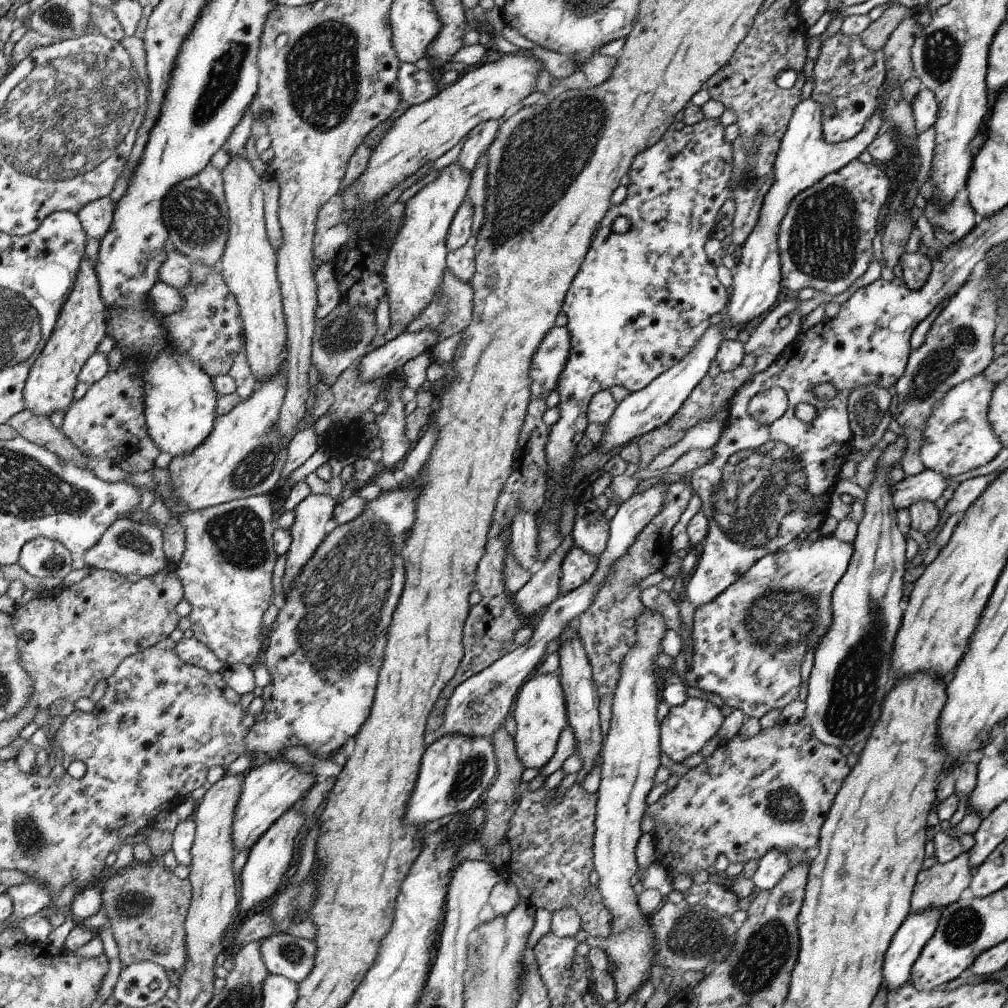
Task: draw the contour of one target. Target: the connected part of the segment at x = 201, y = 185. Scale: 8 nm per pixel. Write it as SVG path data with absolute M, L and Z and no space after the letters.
M210 162L203 171L176 184L163 203L163 219L170 233L167 240L170 248L185 254L194 263L214 267L222 259L222 250L226 250L230 234L226 185L218 168Z

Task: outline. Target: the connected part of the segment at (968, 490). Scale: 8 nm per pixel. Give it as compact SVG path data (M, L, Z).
M997 470L988 476L975 477L960 483L959 486L955 487L952 498L946 503L944 514L950 517L958 512L966 512L998 473L1001 472Z

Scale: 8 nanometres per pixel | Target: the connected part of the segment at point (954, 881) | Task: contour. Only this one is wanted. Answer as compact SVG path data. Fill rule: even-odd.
M966 851L953 861L944 864L937 862L922 869L913 890L911 912L923 913L930 908L942 910L956 902L970 884L970 869Z

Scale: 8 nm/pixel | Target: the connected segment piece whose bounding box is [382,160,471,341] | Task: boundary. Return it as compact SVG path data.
M457 161L439 170L435 180L426 184L414 196L407 200L406 218L400 232L391 244L383 268L383 280L386 284L390 307L390 327L383 337L386 341L395 339L407 330L420 311L426 310L431 300L439 294L447 270L447 235L451 223L458 214L471 186L471 174Z

